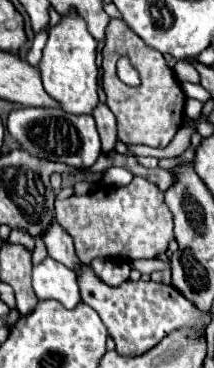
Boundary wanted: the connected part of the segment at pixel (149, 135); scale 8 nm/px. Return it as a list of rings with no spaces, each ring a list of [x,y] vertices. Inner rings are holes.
[[[117,18],[111,20],[107,28],[107,42],[103,46],[103,90],[107,94],[107,106],[117,118],[119,140],[123,144],[145,144],[165,148],[183,124],[185,94],[177,84],[171,68],[165,64],[163,54],[149,48],[123,20]],[[121,54],[129,56],[133,66],[139,70],[141,86],[133,88],[117,78],[115,64],[121,58]]]

